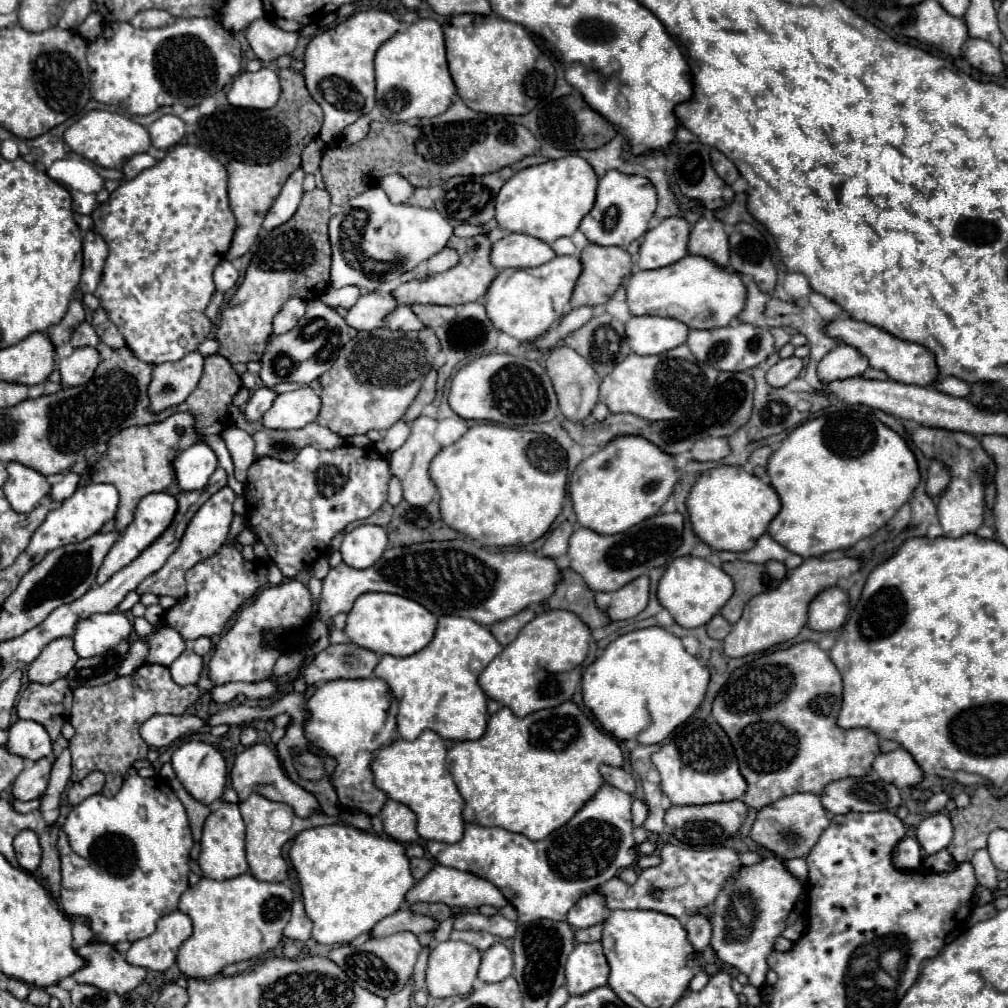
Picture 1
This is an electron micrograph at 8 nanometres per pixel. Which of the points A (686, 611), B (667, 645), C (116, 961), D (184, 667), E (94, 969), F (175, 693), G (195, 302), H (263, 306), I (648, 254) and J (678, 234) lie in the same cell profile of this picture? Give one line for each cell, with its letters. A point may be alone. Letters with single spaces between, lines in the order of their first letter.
A
B
C E
D
F
G
H
I J

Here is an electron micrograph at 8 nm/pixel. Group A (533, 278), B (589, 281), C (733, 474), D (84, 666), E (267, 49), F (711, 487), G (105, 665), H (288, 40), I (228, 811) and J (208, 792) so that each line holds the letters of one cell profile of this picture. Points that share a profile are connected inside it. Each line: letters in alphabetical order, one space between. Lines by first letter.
A
B
C F
D G
E H
I
J

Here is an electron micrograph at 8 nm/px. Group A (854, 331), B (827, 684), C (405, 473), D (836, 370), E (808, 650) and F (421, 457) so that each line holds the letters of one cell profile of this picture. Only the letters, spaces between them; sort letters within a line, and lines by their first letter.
A
B E
C F
D

